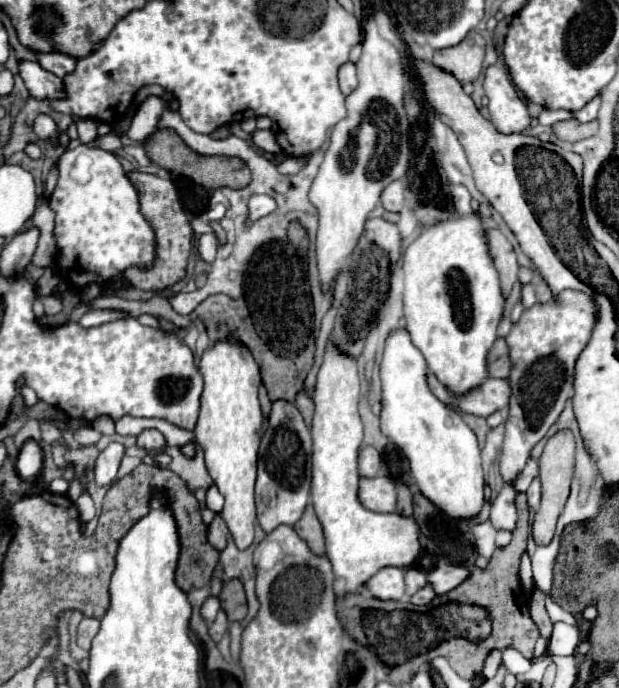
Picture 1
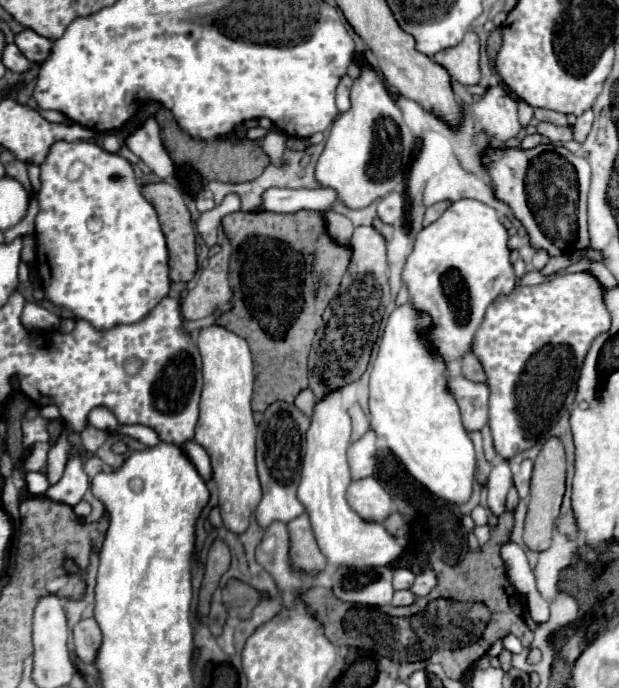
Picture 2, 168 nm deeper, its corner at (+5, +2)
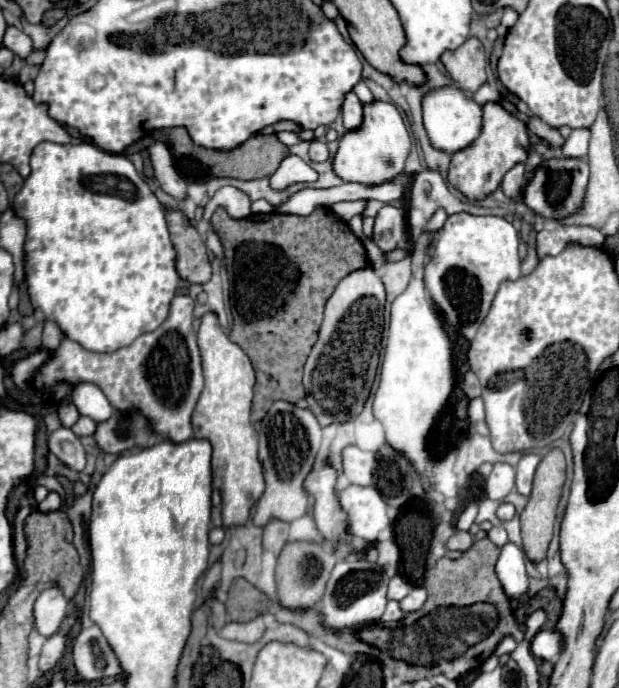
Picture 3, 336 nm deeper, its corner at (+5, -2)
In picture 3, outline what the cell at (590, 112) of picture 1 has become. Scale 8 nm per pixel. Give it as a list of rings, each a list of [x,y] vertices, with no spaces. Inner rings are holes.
[[[576,128],[576,130],[572,130],[566,144],[562,146],[562,154],[582,158],[588,154],[588,144],[590,144],[590,130],[588,128]]]

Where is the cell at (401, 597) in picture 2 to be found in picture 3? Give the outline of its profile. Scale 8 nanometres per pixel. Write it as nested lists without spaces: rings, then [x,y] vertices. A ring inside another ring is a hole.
[[[390,600],[390,602],[388,602],[388,608],[386,608],[384,616],[382,616],[382,622],[394,622],[394,620],[400,620],[402,616],[404,616],[404,614],[402,614],[400,604],[398,604],[396,600]]]

